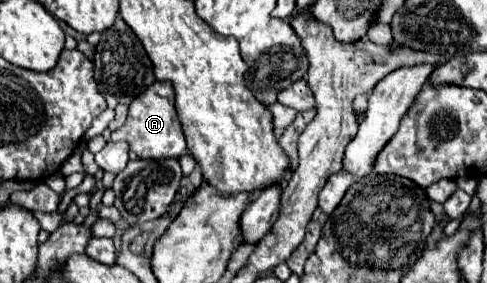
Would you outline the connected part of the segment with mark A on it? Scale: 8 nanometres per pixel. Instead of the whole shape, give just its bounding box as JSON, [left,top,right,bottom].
[110,81,188,159]

